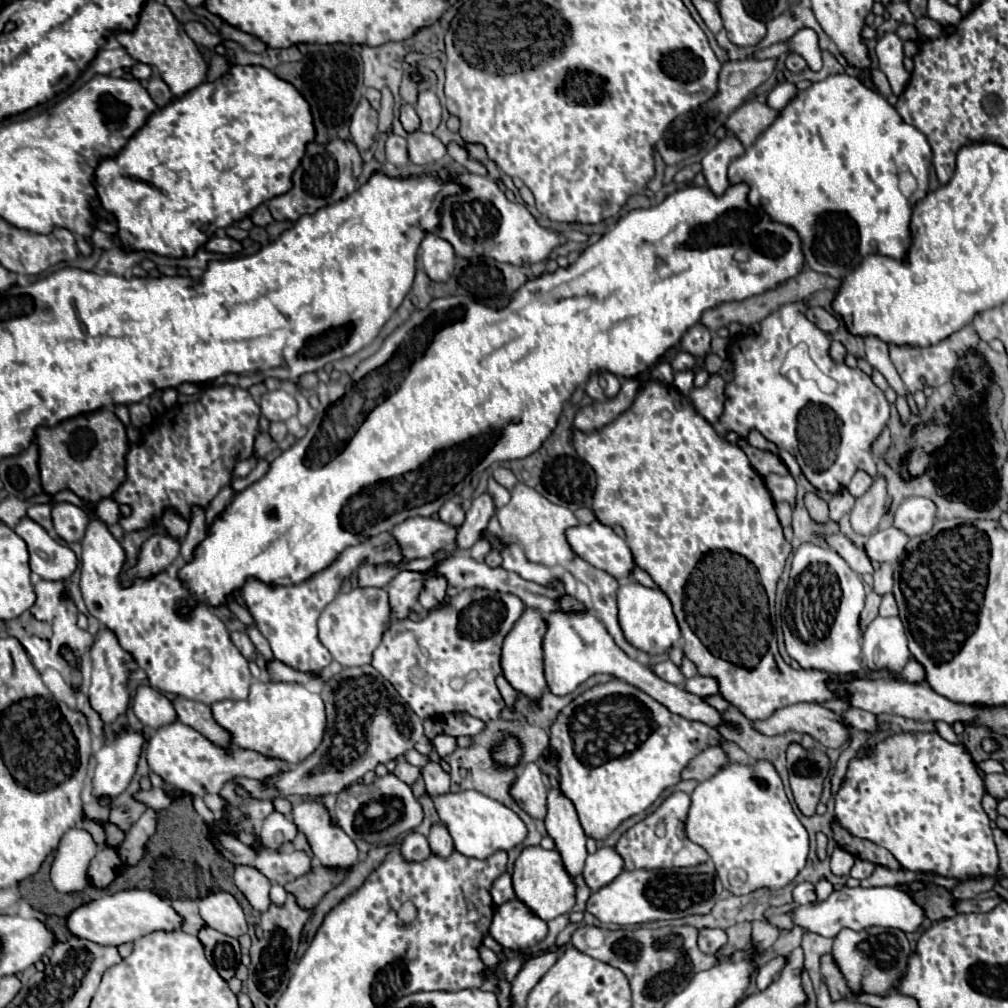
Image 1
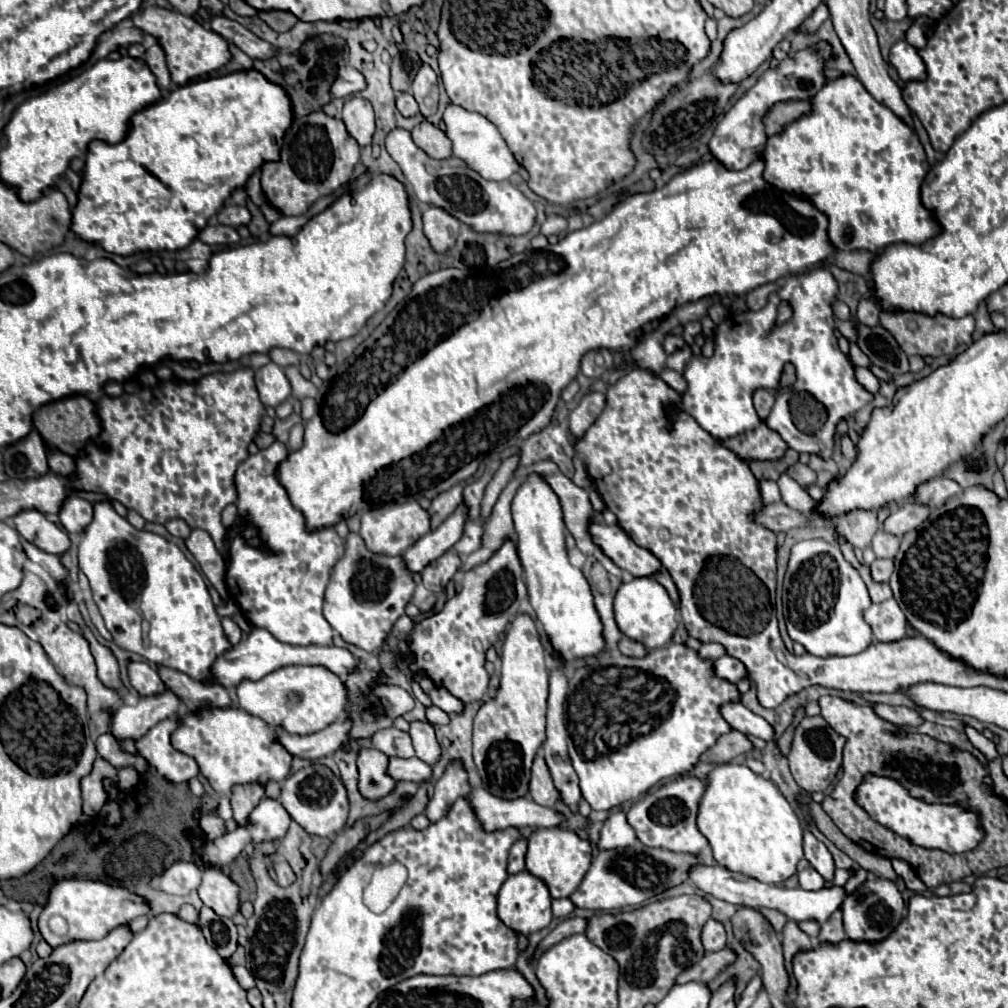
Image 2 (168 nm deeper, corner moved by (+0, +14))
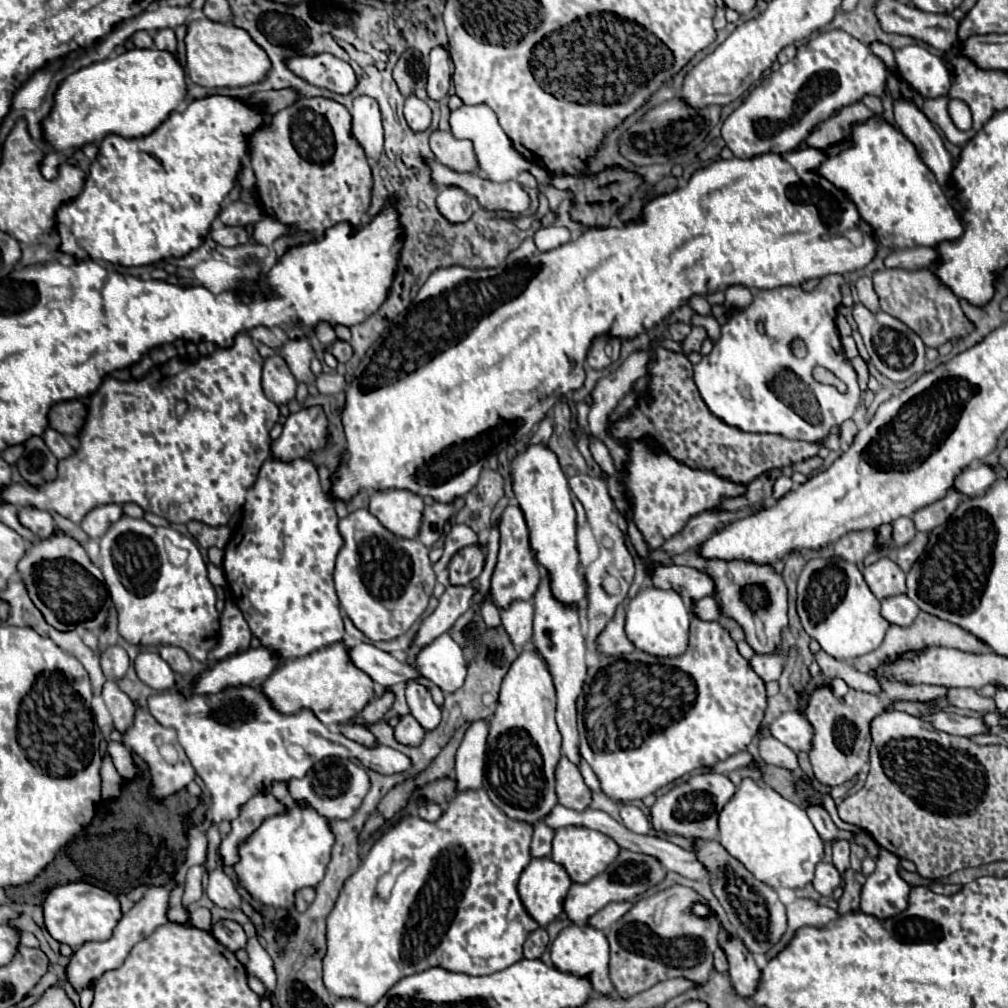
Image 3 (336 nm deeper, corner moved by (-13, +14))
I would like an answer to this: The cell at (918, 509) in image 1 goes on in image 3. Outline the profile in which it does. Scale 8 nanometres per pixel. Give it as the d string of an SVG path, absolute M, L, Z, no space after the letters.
M978 462L976 468L966 468L956 480L954 480L954 488L972 498L972 496L982 496L986 492L986 488L996 480L994 472L990 466Z

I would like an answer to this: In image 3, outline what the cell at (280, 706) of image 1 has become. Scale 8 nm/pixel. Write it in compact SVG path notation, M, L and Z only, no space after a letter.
M338 642L314 654L286 660L262 684L262 692L270 700L272 708L280 714L298 714L300 710L312 710L322 724L332 726L350 722L354 714L366 706L366 702L374 696L374 682L350 662L348 648Z

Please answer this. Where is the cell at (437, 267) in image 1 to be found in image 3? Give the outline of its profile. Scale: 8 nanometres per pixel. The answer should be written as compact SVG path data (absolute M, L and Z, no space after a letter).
M454 186L450 188L442 188L438 192L436 198L438 210L440 214L450 222L450 224L464 224L470 220L472 212L474 212L474 202L468 194L462 194L462 190L454 190Z

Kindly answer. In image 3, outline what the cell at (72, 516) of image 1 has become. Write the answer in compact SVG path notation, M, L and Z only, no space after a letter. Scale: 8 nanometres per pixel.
M104 504L104 506L96 506L94 510L90 510L84 520L82 520L82 530L90 536L90 538L100 538L112 522L116 522L122 516L122 506L120 504Z

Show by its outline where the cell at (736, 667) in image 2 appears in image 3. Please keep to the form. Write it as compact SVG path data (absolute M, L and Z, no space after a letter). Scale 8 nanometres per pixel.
M776 650L774 654L754 654L750 658L752 670L764 680L778 680L782 672L782 650Z

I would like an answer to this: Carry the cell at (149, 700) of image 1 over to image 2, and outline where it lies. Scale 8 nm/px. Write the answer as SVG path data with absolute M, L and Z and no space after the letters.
M129 662L127 666L131 686L141 694L141 696L153 696L161 694L165 690L165 684L161 682L157 670L147 664L147 662Z

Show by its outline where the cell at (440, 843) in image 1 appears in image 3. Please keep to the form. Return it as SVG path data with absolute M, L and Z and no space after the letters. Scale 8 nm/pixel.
M474 722L464 734L464 740L456 754L456 790L478 790L482 788L484 776L484 754L486 754L488 722Z

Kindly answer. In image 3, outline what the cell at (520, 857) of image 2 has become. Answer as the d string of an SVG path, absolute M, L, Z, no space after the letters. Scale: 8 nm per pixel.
M536 822L534 824L530 854L534 858L546 858L550 854L550 850L552 850L552 838L554 838L554 830L550 830L544 822Z

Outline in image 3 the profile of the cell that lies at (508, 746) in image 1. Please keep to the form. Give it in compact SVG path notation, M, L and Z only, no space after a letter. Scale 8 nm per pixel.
M536 648L522 650L504 676L498 706L490 720L482 786L490 800L510 818L534 824L558 802L554 794L554 766L560 758L562 738L558 734L554 714L556 690L548 664Z

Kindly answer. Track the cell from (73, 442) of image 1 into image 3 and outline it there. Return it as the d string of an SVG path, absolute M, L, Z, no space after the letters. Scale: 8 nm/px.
M68 400L68 402L58 402L52 406L50 414L50 428L54 428L60 434L78 434L86 422L86 406L78 400Z

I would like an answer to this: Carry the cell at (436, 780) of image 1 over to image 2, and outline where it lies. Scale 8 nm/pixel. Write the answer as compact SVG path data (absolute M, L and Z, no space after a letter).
M413 720L409 724L409 736L413 740L413 748L417 752L417 758L421 758L425 764L435 764L439 760L441 748L439 748L439 744L435 740L433 724Z

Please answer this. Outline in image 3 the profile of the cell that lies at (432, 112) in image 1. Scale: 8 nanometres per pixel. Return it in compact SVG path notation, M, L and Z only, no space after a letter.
M434 48L430 52L430 66L428 66L428 84L426 92L432 100L442 100L452 84L450 78L450 60L444 48Z

